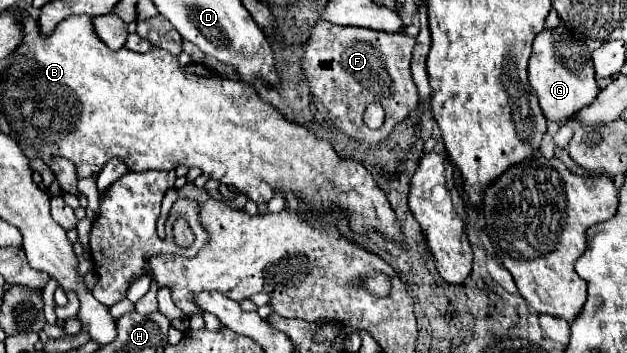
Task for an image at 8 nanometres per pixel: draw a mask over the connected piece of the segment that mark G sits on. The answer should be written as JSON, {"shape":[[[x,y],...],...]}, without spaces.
{"shape":[[[566,27],[544,29],[534,39],[534,49],[528,61],[528,79],[538,95],[540,107],[548,121],[564,123],[580,109],[590,105],[598,95],[590,51]]]}

